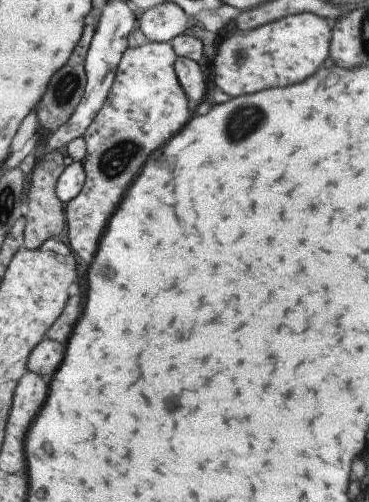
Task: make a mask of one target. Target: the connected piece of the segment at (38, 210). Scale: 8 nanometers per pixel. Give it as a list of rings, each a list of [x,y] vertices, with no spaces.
[[[51,151],[36,164],[32,172],[27,189],[27,204],[29,210],[26,215],[28,224],[25,232],[25,246],[30,249],[40,248],[45,241],[49,240],[49,234],[59,234],[59,232],[63,232],[65,226],[67,226],[68,220],[65,220],[63,201],[56,191],[57,183],[60,181],[60,176],[64,173],[65,169],[63,154],[58,151]]]

